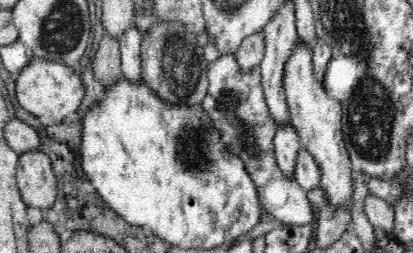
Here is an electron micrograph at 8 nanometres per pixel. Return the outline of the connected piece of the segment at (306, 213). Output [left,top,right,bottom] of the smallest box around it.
[201,54,315,225]

